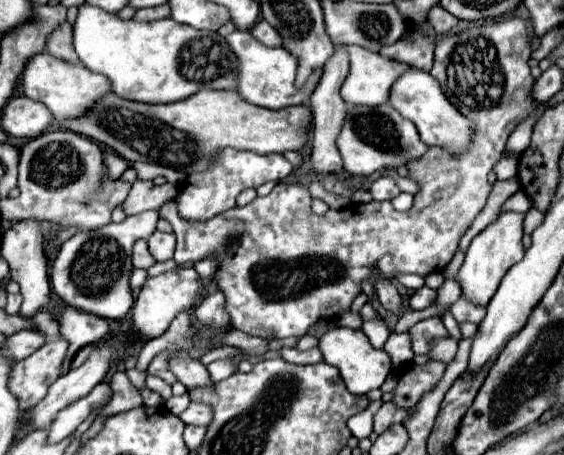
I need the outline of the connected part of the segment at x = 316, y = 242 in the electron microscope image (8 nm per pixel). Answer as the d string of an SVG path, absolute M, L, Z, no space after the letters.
M509 16L509 18L503 18L503 20L489 20L485 24L475 24L459 34L451 34L451 36L443 36L435 48L435 62L433 62L433 68L431 68L431 76L435 76L443 88L443 94L449 98L449 102L453 106L457 106L457 110L469 118L473 122L473 138L471 138L471 144L469 144L469 150L463 152L463 154L449 154L447 150L439 148L439 146L431 146L423 158L419 160L413 160L407 164L407 168L411 170L411 176L415 178L415 182L419 182L421 186L421 192L415 196L415 204L411 210L407 212L399 212L393 208L391 201L372 201L369 204L349 204L347 208L341 208L341 210L329 210L327 214L323 216L317 216L313 214L311 210L311 198L309 198L309 190L301 190L301 186L293 186L291 182L277 182L275 188L267 194L267 196L257 196L251 204L247 206L235 206L233 210L227 210L225 214L219 214L215 218L211 218L209 222L181 222L179 214L177 214L177 208L173 206L173 202L167 202L165 206L161 206L159 214L161 218L165 218L171 226L173 226L173 232L177 236L177 248L175 248L175 260L177 262L199 262L203 260L205 256L209 254L217 254L219 256L219 290L225 294L227 298L227 312L231 316L231 326L249 334L249 336L259 336L259 338L265 338L265 340L273 340L273 338L289 338L289 336L303 336L307 332L307 328L319 320L335 320L343 310L349 310L351 302L361 294L361 284L363 282L375 282L375 274L379 274L379 278L385 278L389 282L397 282L397 274L419 274L419 276L427 276L431 272L441 272L453 258L453 254L457 252L457 244L459 244L459 238L465 234L465 230L471 226L473 218L483 210L485 202L487 202L487 196L491 192L491 184L487 182L487 174L489 170L493 168L493 164L497 162L497 158L503 154L505 150L505 144L507 144L507 138L509 134L513 132L513 128L523 120L527 118L535 108L537 104L529 98L529 90L533 86L533 76L531 76L528 60L531 58L531 40L527 36L527 24L525 20L517 18L517 16Z

